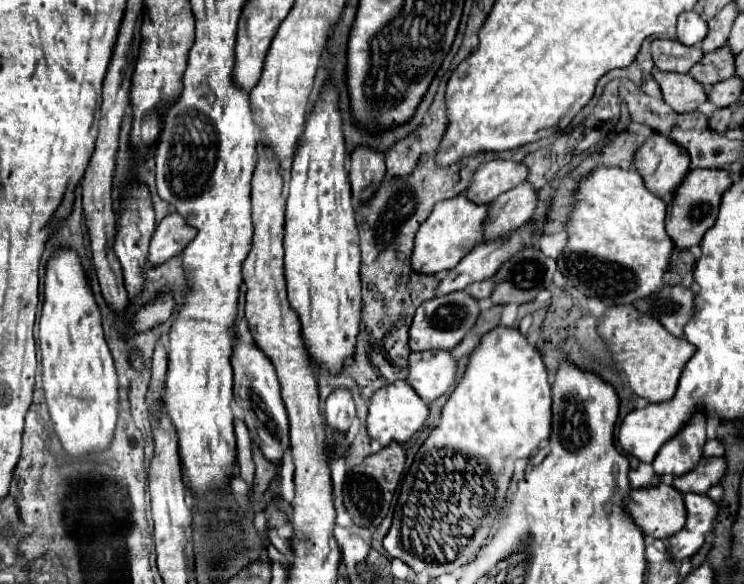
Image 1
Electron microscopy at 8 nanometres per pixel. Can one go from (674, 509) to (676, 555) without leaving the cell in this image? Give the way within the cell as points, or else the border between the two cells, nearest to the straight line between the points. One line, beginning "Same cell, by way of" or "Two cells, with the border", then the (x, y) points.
Two cells, with the border (668, 539), (672, 535), (675, 535), (678, 531), (681, 531), (682, 527), (684, 527), (684, 525), (686, 524), (686, 507), (684, 507), (683, 494)

